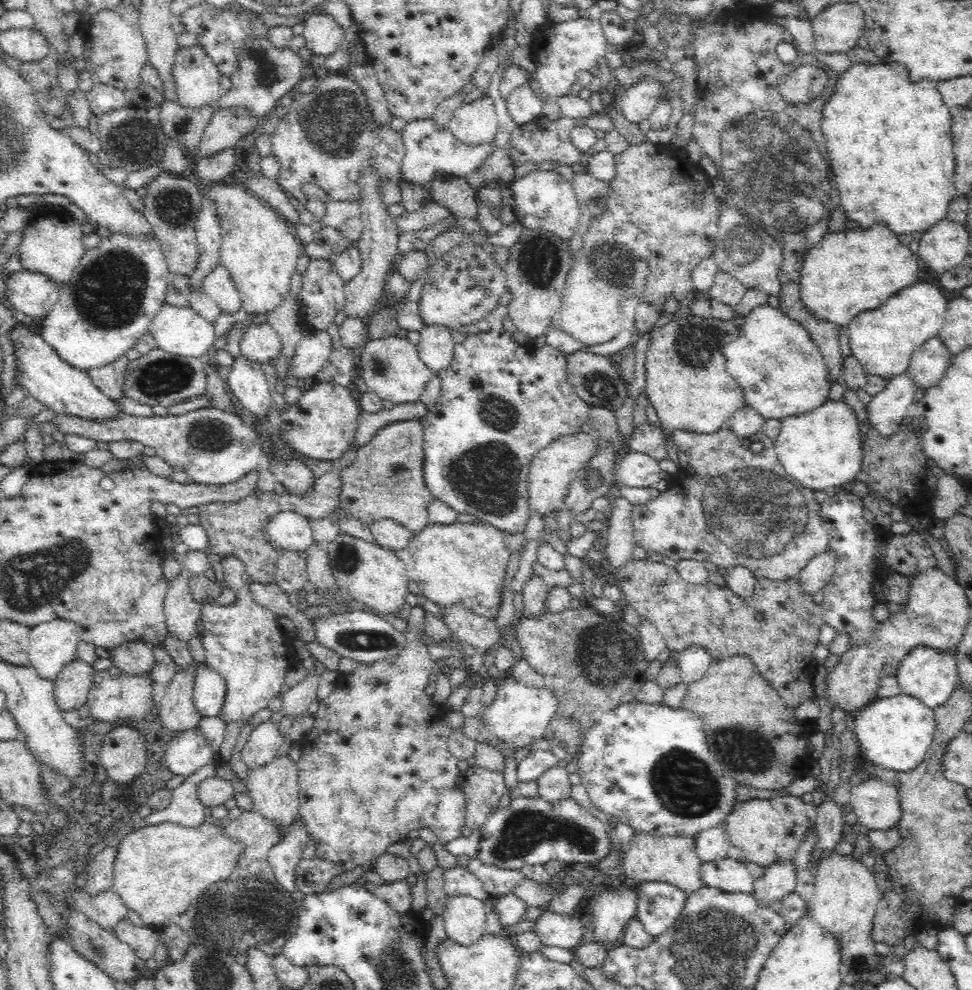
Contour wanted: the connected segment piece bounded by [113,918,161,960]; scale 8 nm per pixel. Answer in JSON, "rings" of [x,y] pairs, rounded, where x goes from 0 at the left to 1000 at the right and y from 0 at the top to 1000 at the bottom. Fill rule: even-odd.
{"rings":[[[134,927],[123,929],[117,935],[116,943],[121,946],[121,949],[134,955],[140,961],[142,967],[148,970],[157,968],[160,956],[163,956],[163,951],[166,947],[166,944],[160,939],[144,937]]]}

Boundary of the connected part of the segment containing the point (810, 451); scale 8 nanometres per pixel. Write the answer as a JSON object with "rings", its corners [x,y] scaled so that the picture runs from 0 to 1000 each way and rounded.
{"rings":[[[850,404],[842,412],[802,423],[802,438],[795,446],[807,475],[829,493],[848,495],[882,483],[887,475],[888,446],[881,415],[866,404]]]}

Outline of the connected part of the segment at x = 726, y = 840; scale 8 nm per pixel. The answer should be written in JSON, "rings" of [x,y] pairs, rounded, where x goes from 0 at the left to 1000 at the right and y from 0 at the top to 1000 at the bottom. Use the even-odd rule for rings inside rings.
{"rings":[[[740,833],[715,842],[716,866],[720,872],[737,871],[748,867],[753,857],[751,843],[745,833]]]}

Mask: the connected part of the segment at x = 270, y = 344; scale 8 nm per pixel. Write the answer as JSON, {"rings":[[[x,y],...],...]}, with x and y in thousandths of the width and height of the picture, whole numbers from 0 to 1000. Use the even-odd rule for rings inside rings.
{"rings":[[[275,325],[258,327],[250,335],[247,353],[249,359],[255,359],[258,364],[280,366],[281,362],[291,356],[290,341]]]}

